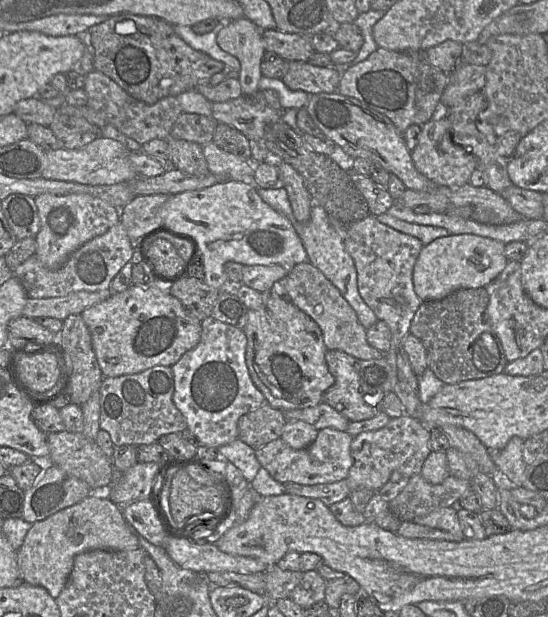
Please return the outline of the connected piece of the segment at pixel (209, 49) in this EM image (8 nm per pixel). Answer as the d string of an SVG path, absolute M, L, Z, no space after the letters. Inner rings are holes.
M220 21L212 31L202 35L196 34L191 27L185 25L175 25L173 29L193 49L204 52L213 59L221 61L240 72L238 59L222 50L216 41L217 34L226 24L227 21Z

